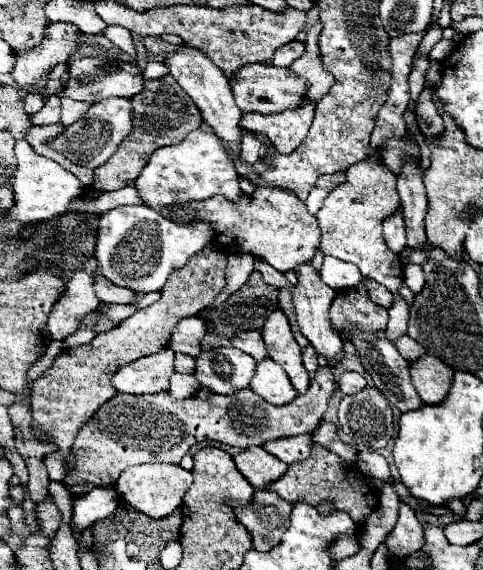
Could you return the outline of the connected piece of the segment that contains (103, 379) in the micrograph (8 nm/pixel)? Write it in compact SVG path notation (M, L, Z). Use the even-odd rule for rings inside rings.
M207 245L203 251L187 259L181 269L169 275L167 283L161 289L159 301L135 311L129 319L119 323L119 327L97 335L91 343L63 351L55 359L53 367L49 367L39 379L33 381L31 433L39 437L39 433L45 431L49 439L59 445L59 451L67 462L77 431L103 403L107 403L117 393L111 383L115 371L139 357L155 355L157 351L165 349L169 345L177 321L201 313L219 295L225 285L225 259L227 255L223 251L219 251L215 245Z

